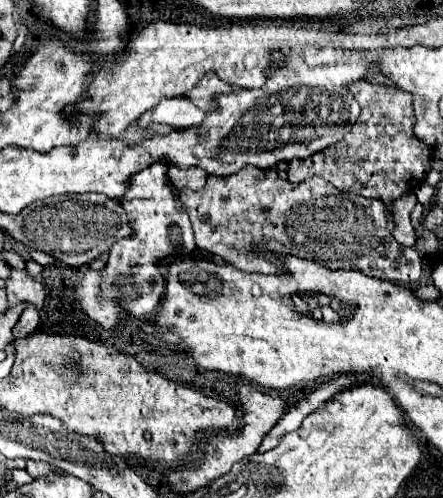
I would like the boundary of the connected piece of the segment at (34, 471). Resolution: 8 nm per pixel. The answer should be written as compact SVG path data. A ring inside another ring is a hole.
M27 461L27 473L33 475L35 479L41 477L41 475L47 475L47 473L53 473L55 469L49 467L47 463L37 463L37 461Z

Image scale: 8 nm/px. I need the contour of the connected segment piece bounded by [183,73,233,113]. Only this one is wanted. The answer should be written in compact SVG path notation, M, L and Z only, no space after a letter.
M207 73L191 91L183 93L183 97L197 103L197 107L207 113L207 111L215 109L215 95L217 93L229 93L231 89L233 87L223 83L215 73Z

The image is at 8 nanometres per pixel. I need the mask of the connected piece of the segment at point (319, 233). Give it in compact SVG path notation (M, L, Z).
M245 167L243 171L227 177L209 175L201 191L181 189L179 199L191 219L197 247L221 257L223 261L231 263L241 271L283 275L285 273L283 269L273 269L273 263L267 263L263 257L263 253L275 253L281 259L287 255L295 255L301 259L323 263L331 271L337 269L361 271L369 277L393 283L417 283L421 277L421 255L415 247L403 247L401 243L397 243L391 231L387 231L385 205L379 203L379 199L367 199L355 193L343 193L331 187L331 183L327 183L321 177L311 177L295 185L285 179L279 179L275 171Z

